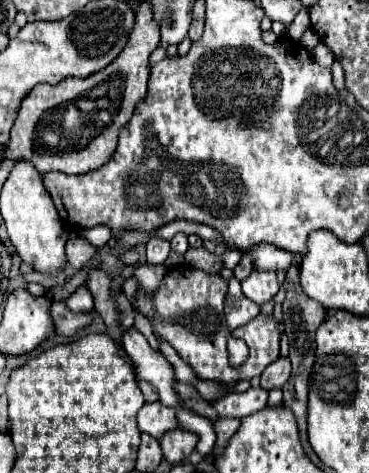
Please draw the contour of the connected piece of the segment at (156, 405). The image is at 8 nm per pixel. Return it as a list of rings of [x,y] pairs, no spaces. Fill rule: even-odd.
[[[146,402],[138,412],[138,428],[154,438],[160,438],[164,432],[174,430],[176,426],[176,412],[172,408],[164,408],[160,402]]]

